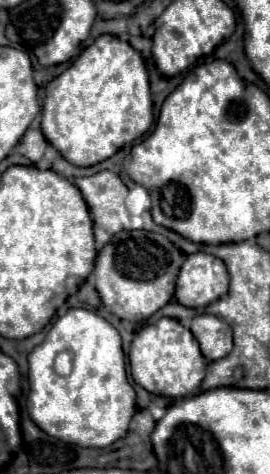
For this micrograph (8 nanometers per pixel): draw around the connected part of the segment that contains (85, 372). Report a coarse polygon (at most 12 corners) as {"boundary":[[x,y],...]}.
{"boundary":[[70,308],[30,352],[28,412],[68,444],[126,436],[120,334]]}

